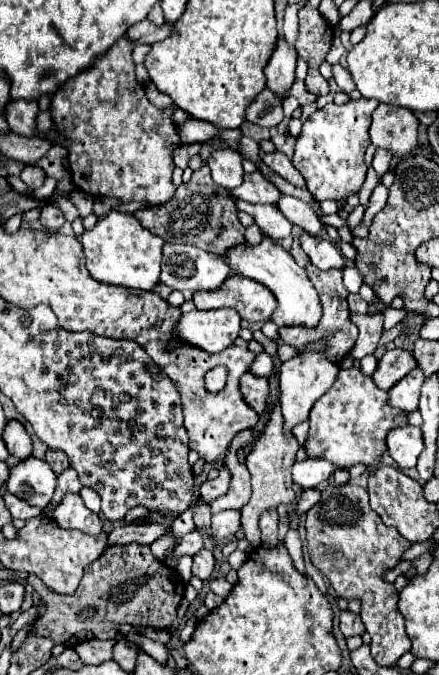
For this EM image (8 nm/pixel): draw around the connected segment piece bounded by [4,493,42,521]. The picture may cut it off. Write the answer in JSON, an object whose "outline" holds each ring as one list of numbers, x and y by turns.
{"outline":[[6,493,6,495,4,495,4,501,6,501,6,507,10,509,12,517,22,519,22,521,28,521,28,519,32,519,32,517,38,517,38,515,42,513,40,507,32,507,32,505,28,505,26,501,14,497,12,493]]}

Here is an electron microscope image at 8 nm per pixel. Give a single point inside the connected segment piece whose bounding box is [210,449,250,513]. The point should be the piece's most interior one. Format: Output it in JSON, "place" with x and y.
{"place":[239,491]}

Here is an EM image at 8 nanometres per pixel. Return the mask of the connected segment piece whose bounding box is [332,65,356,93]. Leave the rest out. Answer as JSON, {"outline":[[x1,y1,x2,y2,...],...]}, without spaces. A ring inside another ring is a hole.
{"outline":[[334,65,334,67,332,67,332,73,334,73,336,85,338,85,344,93,350,93,350,91,356,89,356,85,352,85,352,79,348,77,348,71,346,71,342,65]]}

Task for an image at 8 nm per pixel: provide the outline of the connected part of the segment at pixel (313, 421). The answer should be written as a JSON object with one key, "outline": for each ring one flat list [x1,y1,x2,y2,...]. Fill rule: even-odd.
{"outline":[[340,369,334,385,310,409,310,431,304,443,308,457,322,457,340,469,350,469,356,463,366,467,378,465,386,451,386,433,406,423,406,413,388,405,388,393,378,389,374,381,360,369]]}

